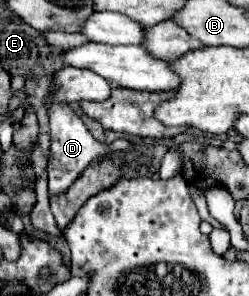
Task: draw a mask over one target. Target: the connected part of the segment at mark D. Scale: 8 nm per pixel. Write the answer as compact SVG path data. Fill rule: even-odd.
M47 96L49 106L49 122L51 122L51 154L49 154L49 194L61 194L65 192L89 166L89 162L97 156L103 156L109 152L109 146L97 142L81 118L69 108L69 104L57 104L51 96Z

